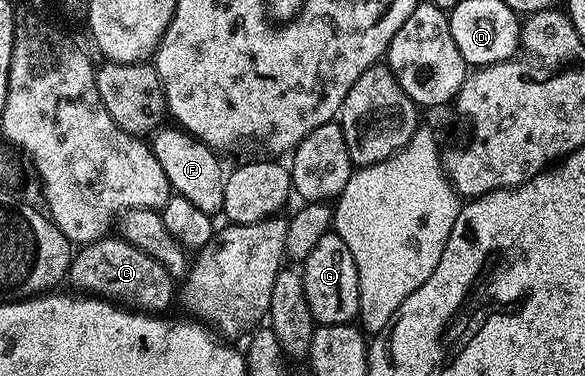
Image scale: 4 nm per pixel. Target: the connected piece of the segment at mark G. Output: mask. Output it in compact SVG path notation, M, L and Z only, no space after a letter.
M330 230L322 238L318 238L318 246L314 246L314 250L310 250L310 254L302 262L302 271L306 302L317 325L351 324L359 317L358 270L354 266L350 250L346 250L346 242L342 242L335 231Z

